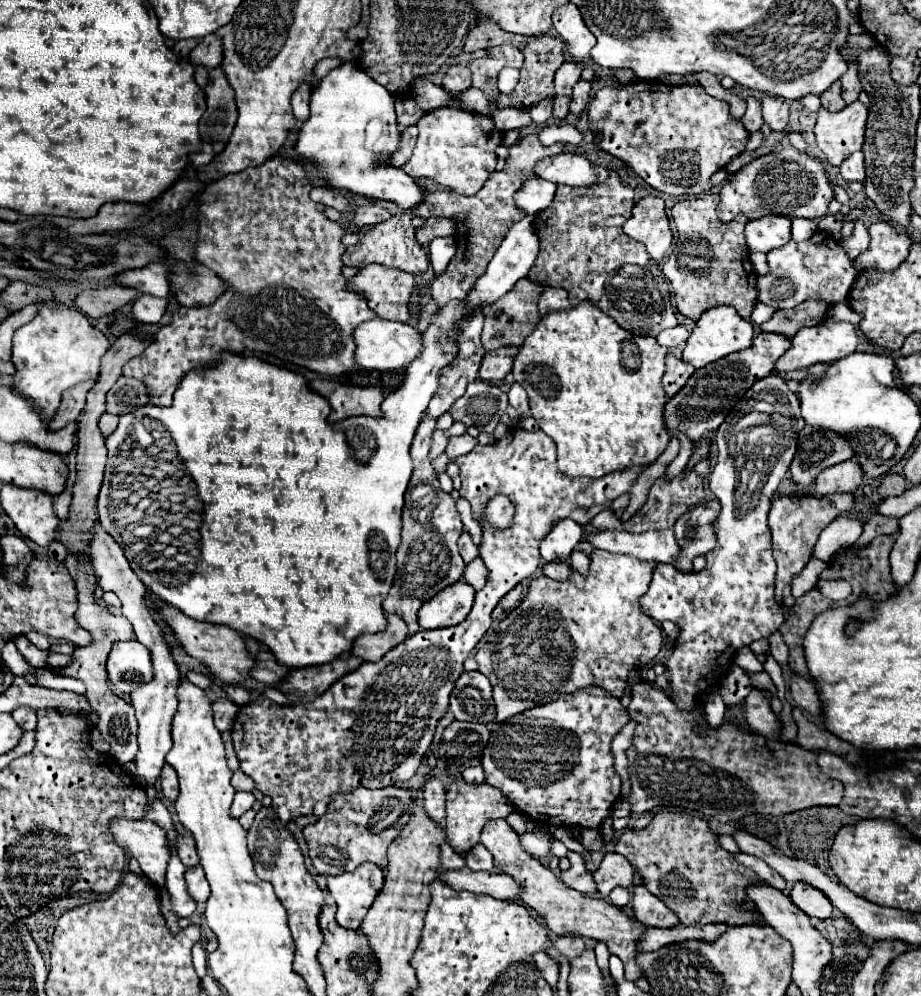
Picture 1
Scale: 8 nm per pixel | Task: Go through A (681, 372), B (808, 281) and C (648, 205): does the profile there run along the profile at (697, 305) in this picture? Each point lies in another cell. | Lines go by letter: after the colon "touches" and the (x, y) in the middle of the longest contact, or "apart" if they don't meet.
A: apart
B: touches (756, 288)
C: touches (672, 242)

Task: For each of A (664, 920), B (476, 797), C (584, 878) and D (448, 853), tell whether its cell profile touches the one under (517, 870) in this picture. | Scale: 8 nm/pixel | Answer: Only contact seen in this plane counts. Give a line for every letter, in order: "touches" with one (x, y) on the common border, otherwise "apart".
A: touches (636, 920)
B: touches (485, 825)
C: touches (575, 889)
D: apart

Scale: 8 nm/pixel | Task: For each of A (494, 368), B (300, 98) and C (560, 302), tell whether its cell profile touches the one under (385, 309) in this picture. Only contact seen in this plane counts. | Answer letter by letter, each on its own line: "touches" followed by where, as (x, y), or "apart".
A: apart
B: apart
C: apart

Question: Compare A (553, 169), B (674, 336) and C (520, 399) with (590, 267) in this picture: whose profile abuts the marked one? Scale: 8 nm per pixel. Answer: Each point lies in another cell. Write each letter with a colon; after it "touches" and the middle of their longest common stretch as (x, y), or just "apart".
A: touches (576, 186)
B: touches (666, 328)
C: apart

